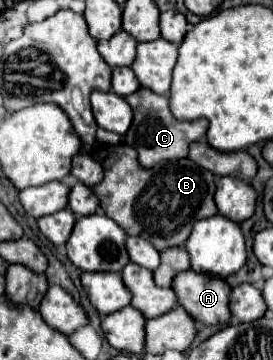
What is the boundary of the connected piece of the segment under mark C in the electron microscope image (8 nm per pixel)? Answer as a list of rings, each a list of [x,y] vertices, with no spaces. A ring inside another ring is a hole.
[[[139,89],[137,93],[131,93],[127,97],[131,109],[133,109],[133,125],[129,127],[125,135],[125,143],[133,145],[139,153],[139,161],[143,167],[153,167],[159,161],[169,159],[181,159],[189,153],[189,145],[193,141],[201,141],[207,133],[209,121],[207,119],[195,119],[195,121],[179,121],[173,117],[169,109],[169,97],[157,95],[149,89]]]

